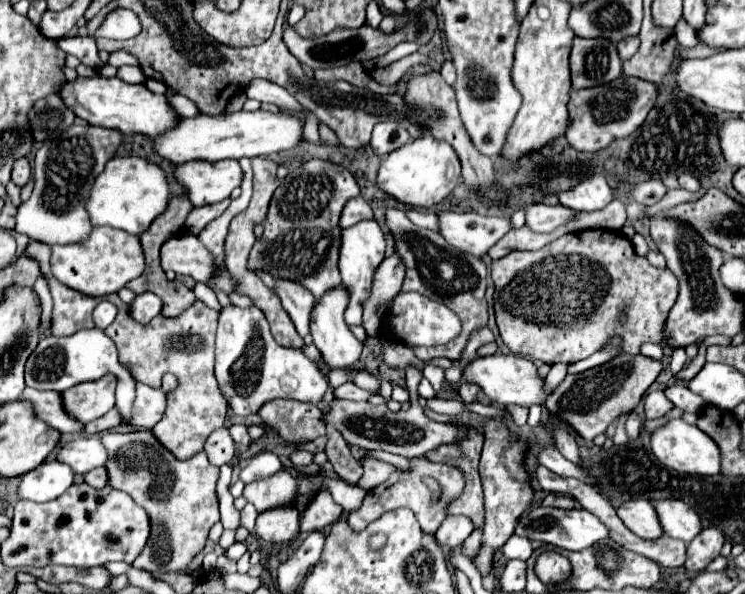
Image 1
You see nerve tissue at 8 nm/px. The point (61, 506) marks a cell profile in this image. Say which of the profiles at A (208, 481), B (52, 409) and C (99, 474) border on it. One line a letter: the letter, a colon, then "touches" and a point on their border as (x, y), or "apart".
A: touches (143, 509)
B: apart
C: touches (93, 486)

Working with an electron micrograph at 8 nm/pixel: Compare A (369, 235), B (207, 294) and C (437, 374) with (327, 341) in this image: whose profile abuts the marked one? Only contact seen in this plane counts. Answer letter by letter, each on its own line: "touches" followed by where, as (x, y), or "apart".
A: touches (346, 305)
B: apart
C: apart

